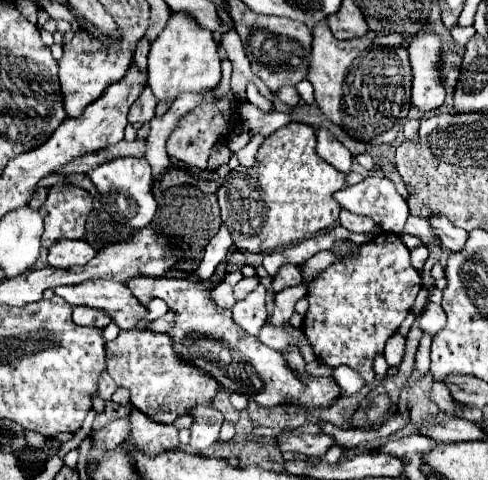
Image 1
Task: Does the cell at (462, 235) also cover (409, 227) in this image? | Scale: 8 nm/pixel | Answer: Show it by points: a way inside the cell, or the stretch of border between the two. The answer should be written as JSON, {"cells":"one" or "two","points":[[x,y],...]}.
{"cells":"two","points":[[430,221],[430,224],[433,225],[434,230],[437,232],[437,235],[441,237],[441,246]]}

